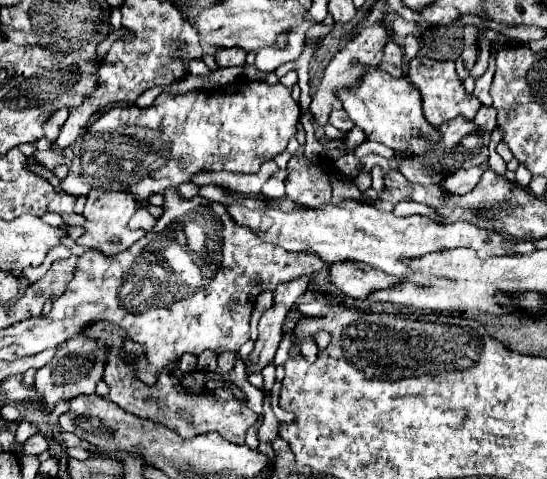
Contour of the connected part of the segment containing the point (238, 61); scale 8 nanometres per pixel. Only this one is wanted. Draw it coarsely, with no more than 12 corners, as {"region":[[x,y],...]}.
{"region":[[242,48],[216,50],[220,68],[244,66]]}

